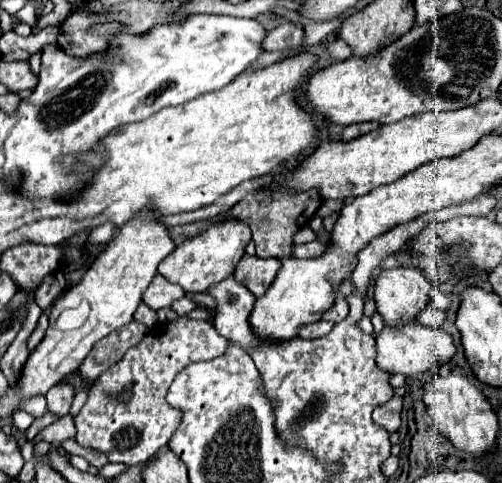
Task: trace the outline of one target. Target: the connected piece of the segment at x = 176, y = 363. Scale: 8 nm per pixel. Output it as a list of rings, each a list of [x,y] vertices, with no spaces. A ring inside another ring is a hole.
[[[178,317],[178,321],[160,323],[160,325],[152,327],[136,347],[128,349],[118,363],[114,363],[110,369],[106,369],[94,381],[94,387],[88,393],[88,401],[84,403],[80,413],[74,417],[74,423],[76,423],[76,429],[78,429],[76,441],[82,447],[92,447],[92,449],[104,453],[110,463],[136,465],[136,463],[144,463],[144,461],[152,459],[158,453],[158,449],[168,445],[168,441],[172,439],[174,431],[178,429],[178,425],[182,421],[182,411],[168,405],[166,401],[168,387],[174,381],[176,373],[180,373],[190,363],[210,361],[210,359],[216,359],[216,357],[224,355],[228,351],[228,345],[230,345],[230,341],[224,339],[216,331],[216,327],[208,321]],[[121,389],[131,390],[131,397],[128,401],[116,399],[116,395]]]

